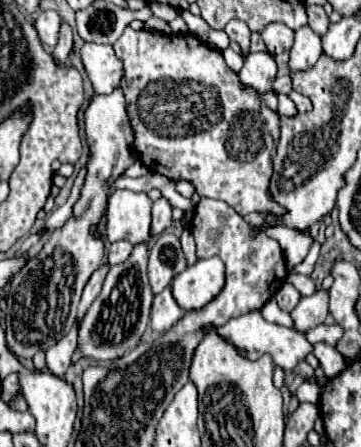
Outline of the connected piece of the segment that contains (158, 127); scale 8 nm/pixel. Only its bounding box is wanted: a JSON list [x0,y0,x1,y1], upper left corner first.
[113,29,285,215]

